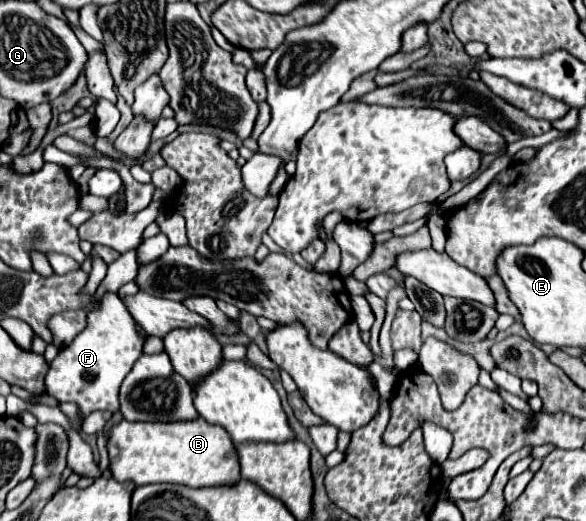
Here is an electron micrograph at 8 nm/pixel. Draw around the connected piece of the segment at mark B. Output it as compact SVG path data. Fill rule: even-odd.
M197 417L193 421L169 423L133 423L119 421L107 435L109 469L117 481L147 483L179 483L187 487L215 487L239 481L237 451L231 437L219 425L211 425Z

